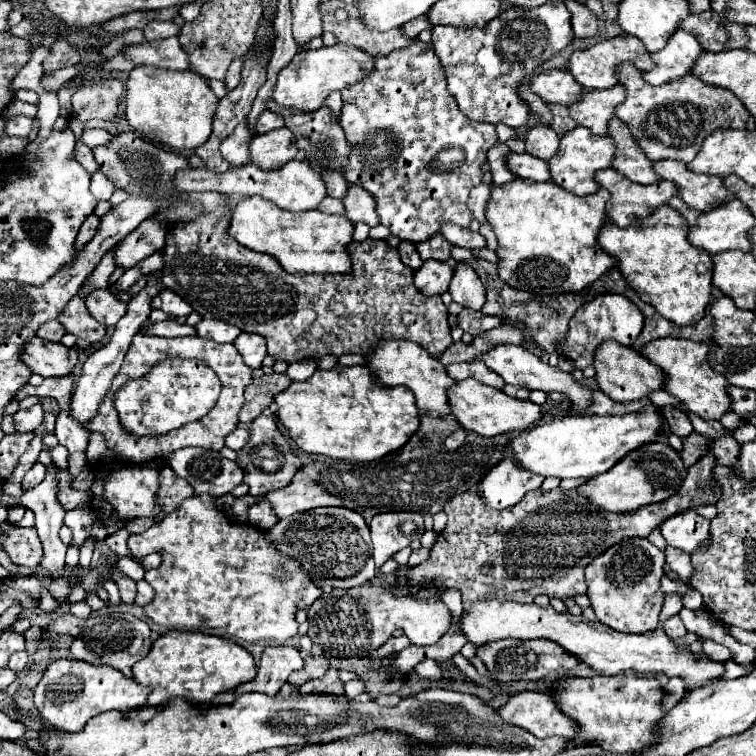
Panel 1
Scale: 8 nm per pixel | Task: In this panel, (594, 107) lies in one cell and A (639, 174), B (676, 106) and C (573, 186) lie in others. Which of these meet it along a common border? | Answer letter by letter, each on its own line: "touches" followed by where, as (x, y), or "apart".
A: touches (608, 125)
B: touches (624, 97)
C: touches (591, 132)

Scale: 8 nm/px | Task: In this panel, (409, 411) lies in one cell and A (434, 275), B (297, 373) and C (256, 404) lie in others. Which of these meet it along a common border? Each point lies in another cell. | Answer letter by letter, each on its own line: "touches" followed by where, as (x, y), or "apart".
A: apart
B: touches (307, 378)
C: touches (282, 390)

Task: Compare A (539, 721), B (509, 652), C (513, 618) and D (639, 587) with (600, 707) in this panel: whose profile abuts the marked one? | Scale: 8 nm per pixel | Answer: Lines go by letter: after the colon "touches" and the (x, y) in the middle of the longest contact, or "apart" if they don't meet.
A: touches (565, 715)
B: touches (556, 678)
C: touches (625, 673)
D: apart

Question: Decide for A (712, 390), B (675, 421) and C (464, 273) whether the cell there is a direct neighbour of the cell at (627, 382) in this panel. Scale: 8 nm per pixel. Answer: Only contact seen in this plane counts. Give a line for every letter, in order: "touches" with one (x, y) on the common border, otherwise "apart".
A: touches (654, 366)
B: apart
C: apart

